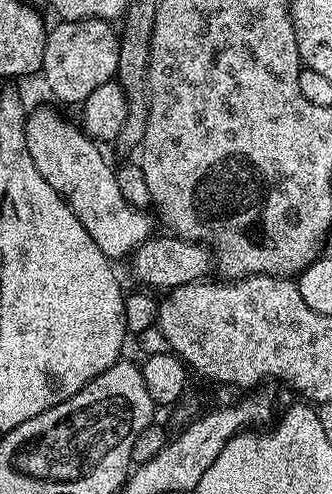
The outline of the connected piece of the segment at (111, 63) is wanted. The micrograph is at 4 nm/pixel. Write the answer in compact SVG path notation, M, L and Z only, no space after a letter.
M68 20L58 22L55 28L53 25L49 29L40 76L41 79L46 79L46 84L56 99L63 100L66 104L81 105L88 98L88 94L96 90L96 86L104 86L104 82L117 77L120 36L114 27L108 20Z

